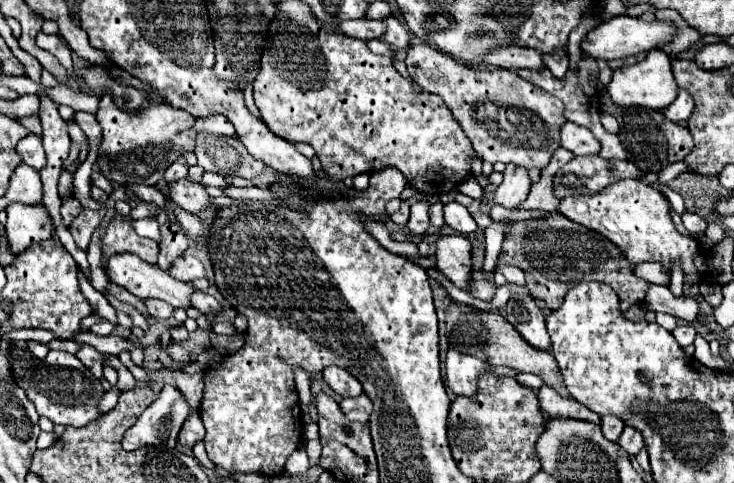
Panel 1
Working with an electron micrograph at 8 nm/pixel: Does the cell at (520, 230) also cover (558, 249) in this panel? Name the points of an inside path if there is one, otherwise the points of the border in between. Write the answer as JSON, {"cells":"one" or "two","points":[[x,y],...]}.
{"cells":"one","points":[[538,245]]}

